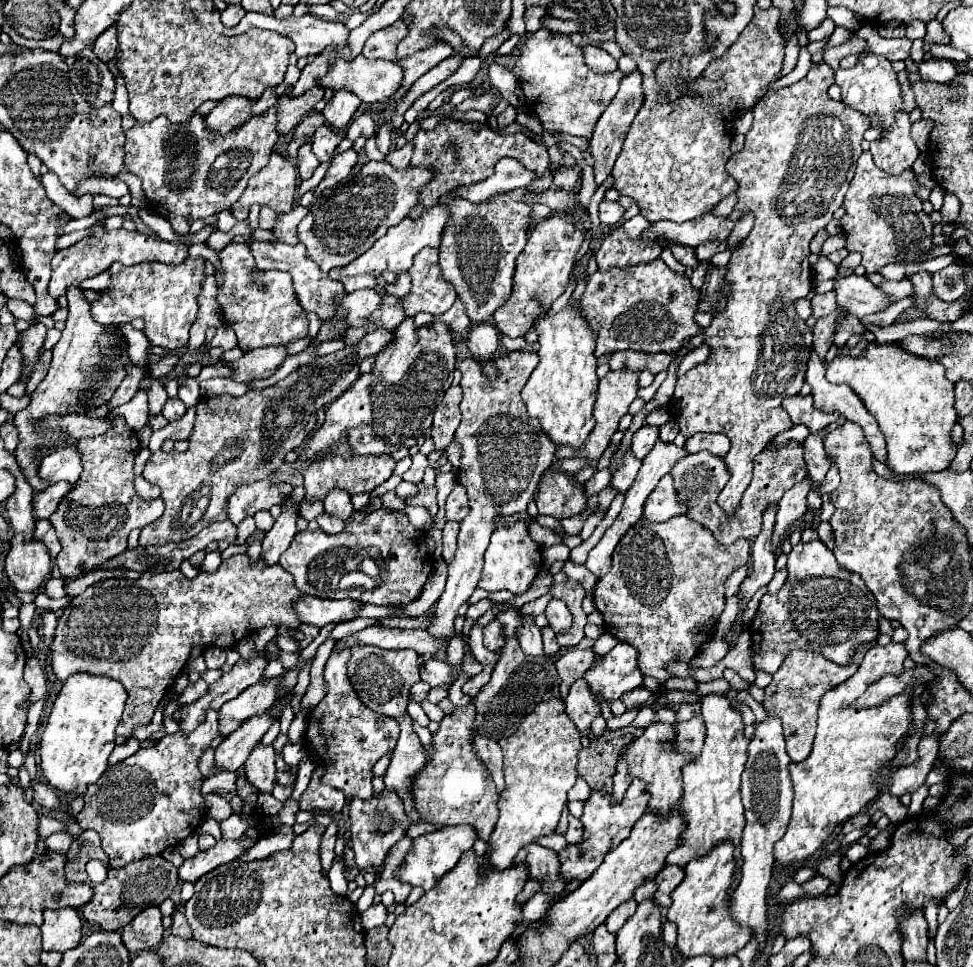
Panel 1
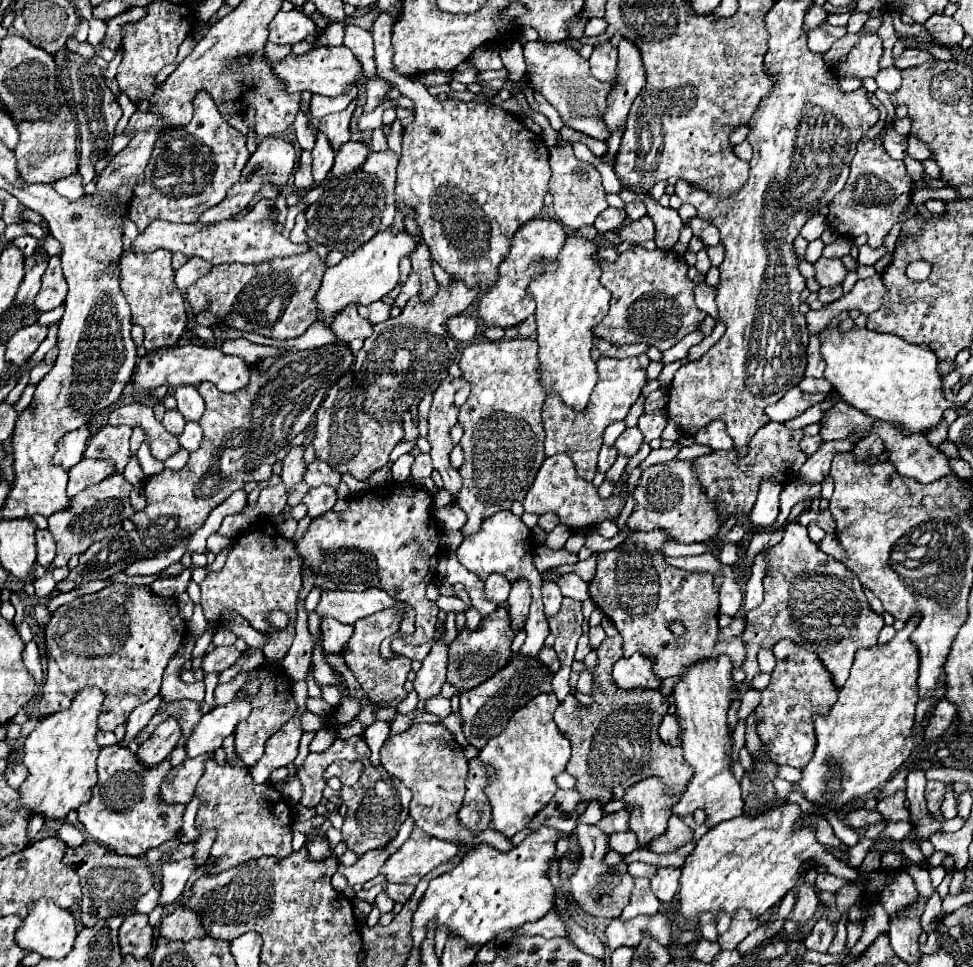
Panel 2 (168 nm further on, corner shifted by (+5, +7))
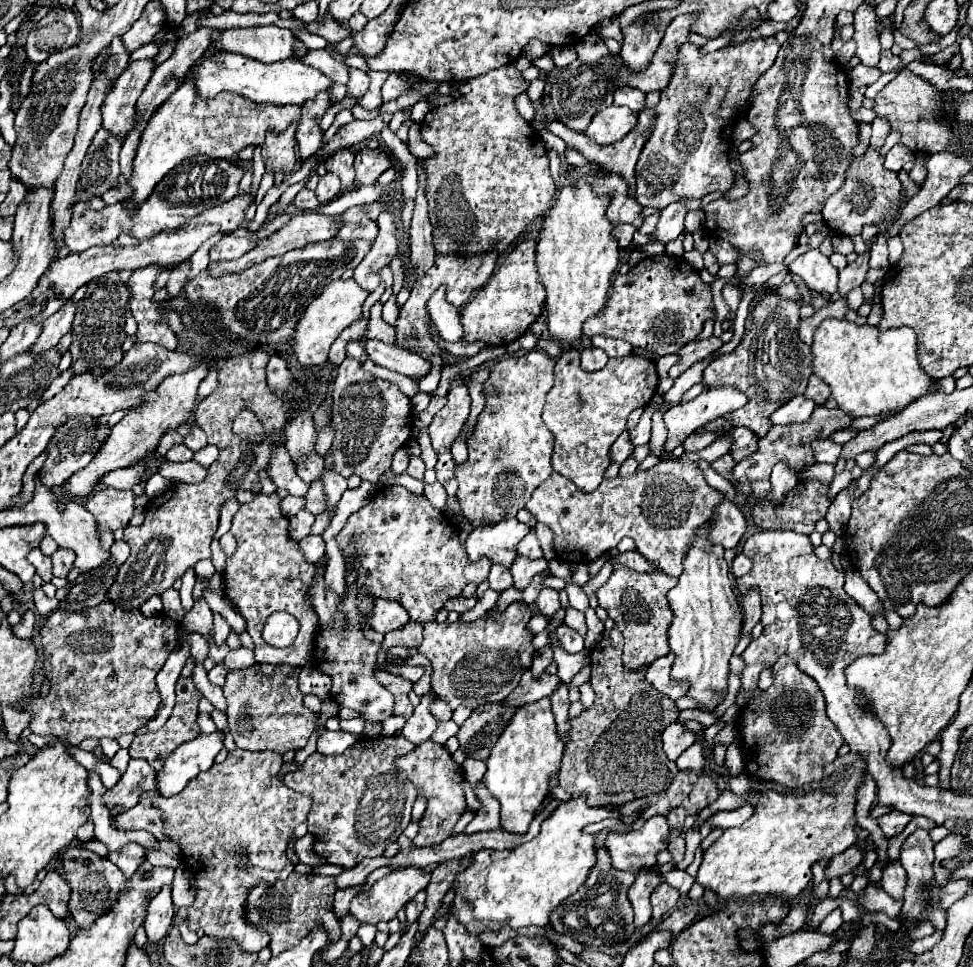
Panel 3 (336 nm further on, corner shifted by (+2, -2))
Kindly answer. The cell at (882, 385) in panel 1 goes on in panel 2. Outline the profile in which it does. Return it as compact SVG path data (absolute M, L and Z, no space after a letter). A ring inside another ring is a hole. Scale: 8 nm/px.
M865 327L847 333L825 329L821 333L821 355L827 363L823 377L843 401L865 415L897 425L903 433L925 435L939 425L945 409L957 407L941 393L937 357L927 345L911 345L903 337L875 333Z

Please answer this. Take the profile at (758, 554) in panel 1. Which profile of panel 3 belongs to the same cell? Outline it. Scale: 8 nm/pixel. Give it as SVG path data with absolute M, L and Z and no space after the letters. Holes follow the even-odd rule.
M778 462L774 468L772 468L772 476L770 476L770 482L772 482L772 494L774 494L774 500L780 502L800 480L800 472L792 470L786 462Z

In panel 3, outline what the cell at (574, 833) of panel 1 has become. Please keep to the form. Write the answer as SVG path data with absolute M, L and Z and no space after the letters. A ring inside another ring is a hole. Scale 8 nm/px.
M600 848L598 862L592 868L590 878L578 888L576 894L562 900L562 906L552 910L552 918L550 918L552 930L558 934L568 934L576 942L590 948L602 948L602 946L612 946L612 944L630 940L632 934L636 932L636 926L632 920L634 918L632 906L626 898L626 892L632 886L632 882L634 882L634 876L614 870L606 848Z

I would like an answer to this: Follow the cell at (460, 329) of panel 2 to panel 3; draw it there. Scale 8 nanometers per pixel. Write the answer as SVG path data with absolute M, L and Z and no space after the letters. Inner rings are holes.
M440 286L438 292L434 292L428 300L428 314L434 322L434 326L438 328L440 338L444 338L446 342L462 342L462 324L460 324L460 316L458 310L446 302L446 288Z

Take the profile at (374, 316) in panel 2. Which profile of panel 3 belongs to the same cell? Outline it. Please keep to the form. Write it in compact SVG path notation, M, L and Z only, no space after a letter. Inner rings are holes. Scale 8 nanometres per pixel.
M376 302L372 306L372 316L368 322L368 338L376 338L386 344L396 342L396 330L382 320L382 302Z

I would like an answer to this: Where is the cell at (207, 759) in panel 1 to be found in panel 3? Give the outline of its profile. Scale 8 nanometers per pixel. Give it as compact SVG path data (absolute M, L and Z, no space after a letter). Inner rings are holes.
M180 676L176 682L176 706L172 710L170 720L166 722L166 726L158 732L150 732L150 734L136 734L132 744L130 744L130 756L132 758L144 758L150 762L150 766L154 766L154 770L162 770L164 760L184 742L194 740L200 734L200 728L196 724L196 716L198 716L198 700L200 700L200 692L196 690L192 678L184 678Z

